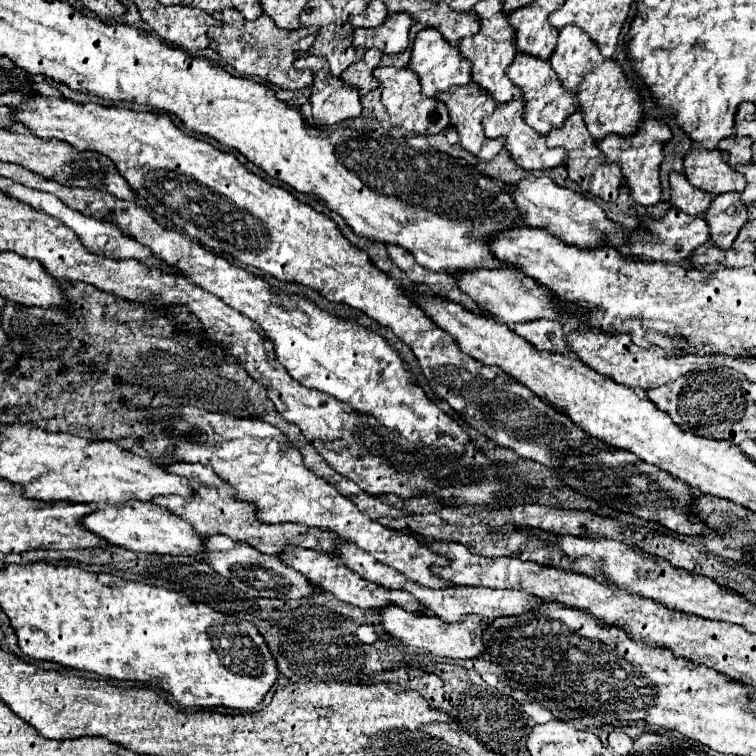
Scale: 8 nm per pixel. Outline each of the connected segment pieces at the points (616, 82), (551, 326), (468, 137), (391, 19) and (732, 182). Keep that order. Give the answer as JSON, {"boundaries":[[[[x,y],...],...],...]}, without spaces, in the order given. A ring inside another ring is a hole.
{"boundaries":[[[[571,24],[559,32],[559,42],[551,56],[551,66],[565,88],[577,90],[585,124],[595,140],[601,140],[611,132],[619,136],[631,136],[637,132],[637,124],[643,116],[639,88],[623,74],[615,60],[601,56],[597,44],[581,28]]],[[[529,320],[525,324],[515,324],[515,332],[539,350],[561,354],[569,352],[565,334],[557,320]]],[[[467,84],[467,86],[455,86],[451,90],[445,90],[445,92],[437,92],[435,94],[437,100],[441,100],[447,110],[449,110],[449,116],[451,116],[451,124],[457,128],[459,132],[459,138],[461,138],[461,146],[471,152],[473,156],[481,158],[481,160],[493,160],[503,144],[505,144],[505,138],[497,138],[497,140],[489,140],[483,132],[483,126],[481,126],[481,120],[483,116],[489,114],[489,110],[495,110],[497,108],[497,102],[495,100],[489,100],[489,96],[485,96],[485,92],[481,92],[481,88],[477,84]]],[[[405,12],[389,14],[377,28],[355,28],[353,44],[361,48],[377,48],[383,54],[399,54],[409,44],[409,28],[413,22],[415,20]]],[[[691,148],[683,158],[683,172],[691,184],[711,194],[741,192],[745,176],[727,164],[727,154],[721,150]]]]}

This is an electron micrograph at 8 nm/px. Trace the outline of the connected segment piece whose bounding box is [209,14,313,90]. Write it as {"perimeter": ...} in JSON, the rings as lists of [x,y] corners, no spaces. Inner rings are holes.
{"perimeter":[[[263,14],[253,22],[243,20],[243,22],[223,22],[221,26],[213,26],[209,30],[209,36],[213,38],[213,48],[219,52],[219,56],[241,74],[265,78],[283,90],[301,90],[311,86],[313,82],[311,72],[293,68],[297,44],[303,36],[307,36],[305,28],[301,30],[277,28],[277,24]],[[291,68],[293,68],[293,74],[291,74]]]}

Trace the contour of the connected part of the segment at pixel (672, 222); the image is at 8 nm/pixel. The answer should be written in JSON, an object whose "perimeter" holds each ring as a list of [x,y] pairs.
{"perimeter":[[[669,208],[667,214],[659,220],[645,216],[639,220],[639,228],[641,232],[649,232],[653,236],[653,240],[643,242],[643,240],[633,240],[633,248],[631,254],[637,258],[645,258],[645,260],[661,260],[661,262],[683,262],[685,258],[691,256],[691,252],[695,248],[699,248],[701,244],[705,244],[709,240],[709,226],[703,220],[703,216],[689,216],[677,208]]]}

